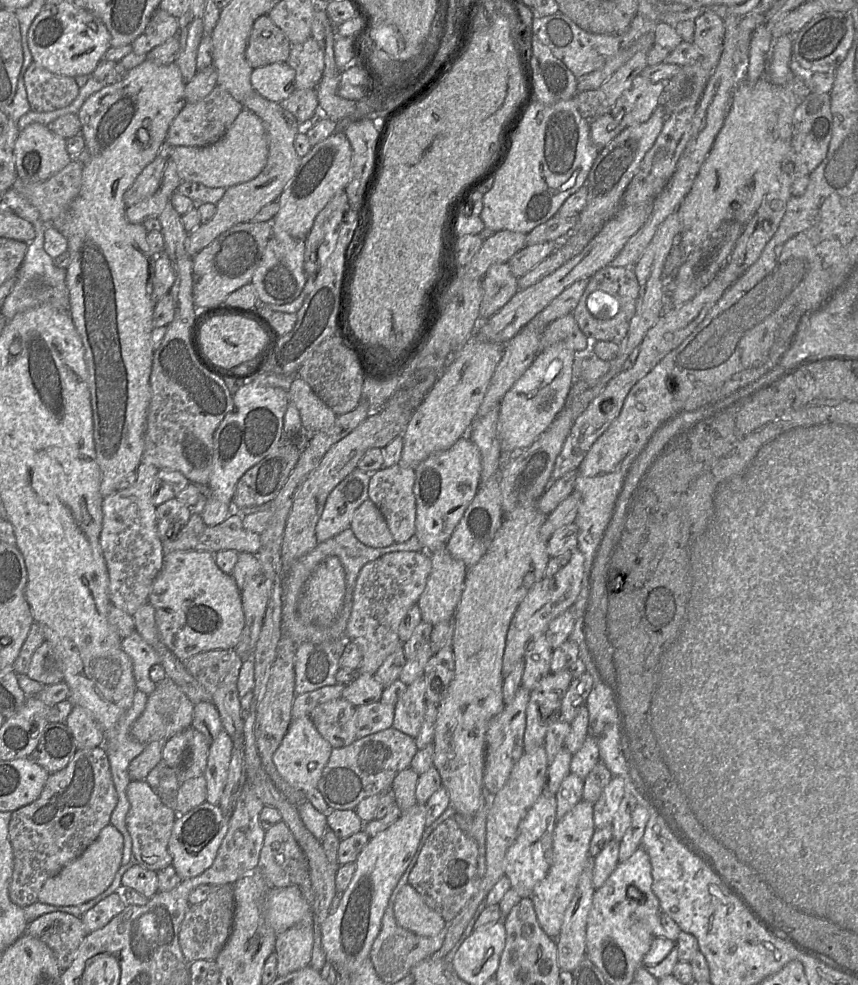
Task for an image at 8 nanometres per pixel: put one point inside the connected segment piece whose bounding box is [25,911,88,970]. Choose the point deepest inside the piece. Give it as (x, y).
(63, 933)

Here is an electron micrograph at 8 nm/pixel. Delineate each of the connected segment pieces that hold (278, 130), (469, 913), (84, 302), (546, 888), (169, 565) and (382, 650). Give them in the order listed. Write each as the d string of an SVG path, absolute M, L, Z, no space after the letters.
M257 92L251 94L243 103L244 108L254 112L263 122L268 141L268 158L263 170L252 180L227 188L223 197L216 204L217 211L209 222L201 224L188 233L185 248L192 257L212 243L219 235L233 226L250 222L267 204L278 200L300 165L300 157L294 148L296 135L301 126L294 115L284 109L280 103L270 101Z
M545 747L525 752L513 767L509 779L503 788L491 798L491 807L486 821L486 872L482 878L476 894L467 902L460 913L447 924L447 933L441 948L430 958L438 960L444 958L459 940L478 906L486 899L488 893L498 880L505 874L505 858L509 847L514 842L519 825L527 811L536 802L545 789L549 760Z
M145 60L129 70L122 81L105 86L88 97L78 112L88 153L88 161L83 164L81 189L66 211L52 225L47 225L58 230L68 241L70 263L66 269L65 283L69 294L69 313L85 349L93 438L96 460L101 470L100 493L103 498L117 491L120 481L136 471L144 458L151 401L153 312L156 305L152 289L156 255L150 250L144 225L127 220L124 194L143 169L154 161L166 141L172 121L187 103L185 87L175 62L158 65Z
M585 800L577 803L555 825L553 862L546 877L531 893L539 924L551 938L558 938L565 911L574 897L580 876L594 858L590 856L589 847L595 830L593 803Z
M178 550L163 555L163 564L153 582L148 602L155 610L161 640L183 664L200 652L233 649L245 624L241 591L232 575L217 566L214 554L209 551Z
M425 551L390 552L362 567L356 580L352 610L345 629L346 639L355 642L362 652L362 661L357 668L359 675L374 675L384 660L403 646L398 635L399 624L408 610L418 602L431 568L430 554Z

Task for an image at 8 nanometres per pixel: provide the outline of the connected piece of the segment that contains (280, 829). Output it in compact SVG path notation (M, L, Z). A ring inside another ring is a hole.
M284 821L265 831L256 871L270 887L299 886L310 878L308 860Z

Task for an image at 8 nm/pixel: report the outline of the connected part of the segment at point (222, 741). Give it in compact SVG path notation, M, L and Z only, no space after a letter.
M224 729L210 744L204 777L207 788L206 802L213 805L219 805L228 776L232 748L233 742Z

